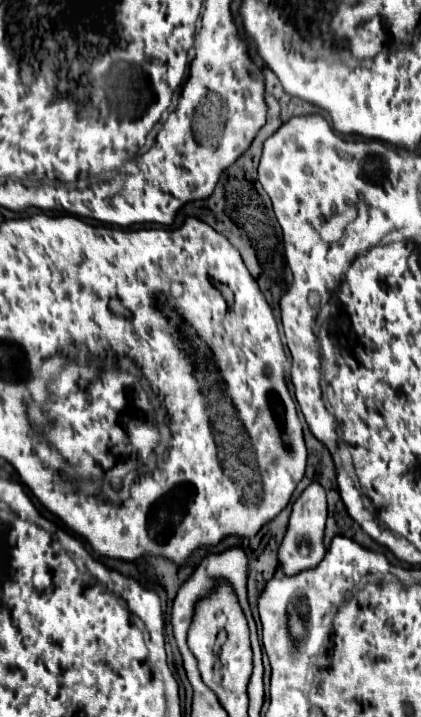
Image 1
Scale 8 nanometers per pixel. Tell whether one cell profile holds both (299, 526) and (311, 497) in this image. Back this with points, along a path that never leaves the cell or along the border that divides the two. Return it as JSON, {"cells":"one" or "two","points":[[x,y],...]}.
{"cells":"one","points":[[313,515]]}

